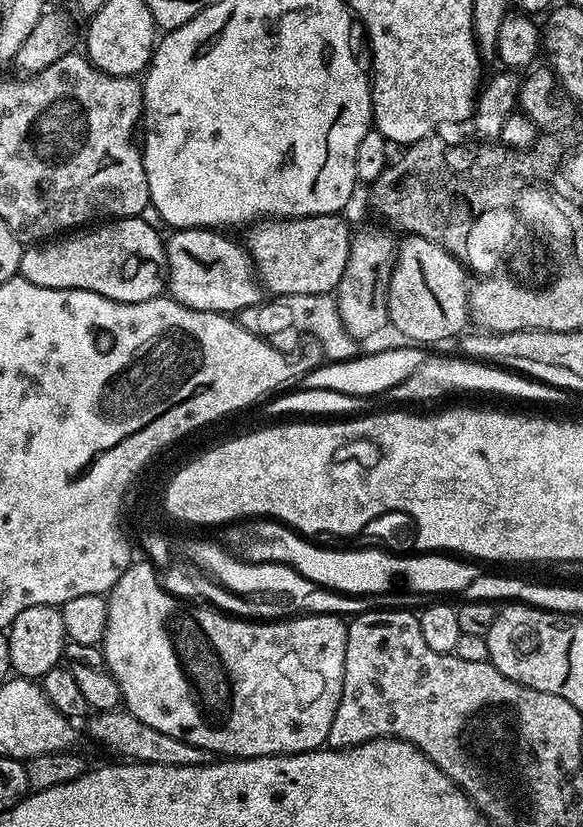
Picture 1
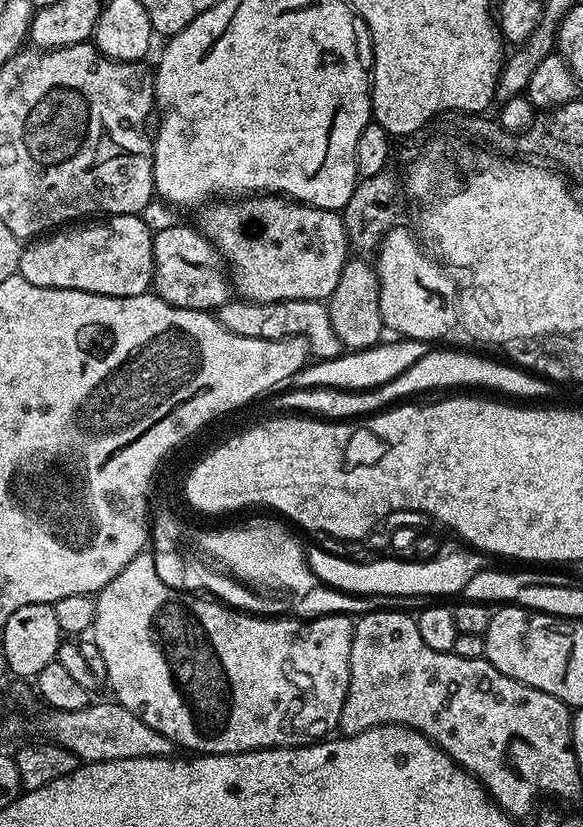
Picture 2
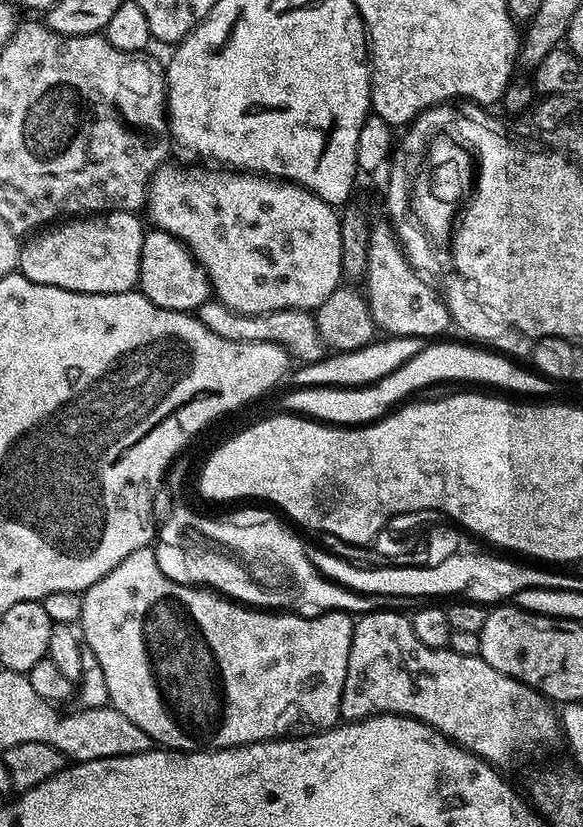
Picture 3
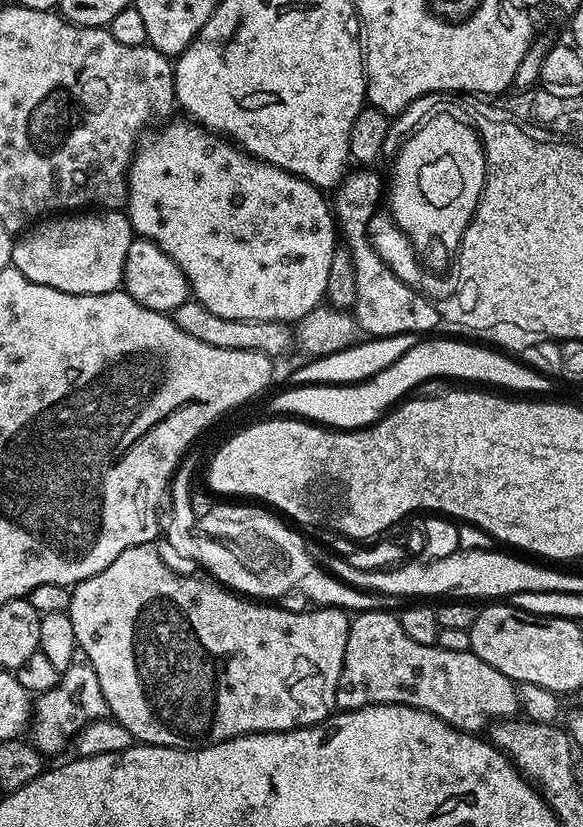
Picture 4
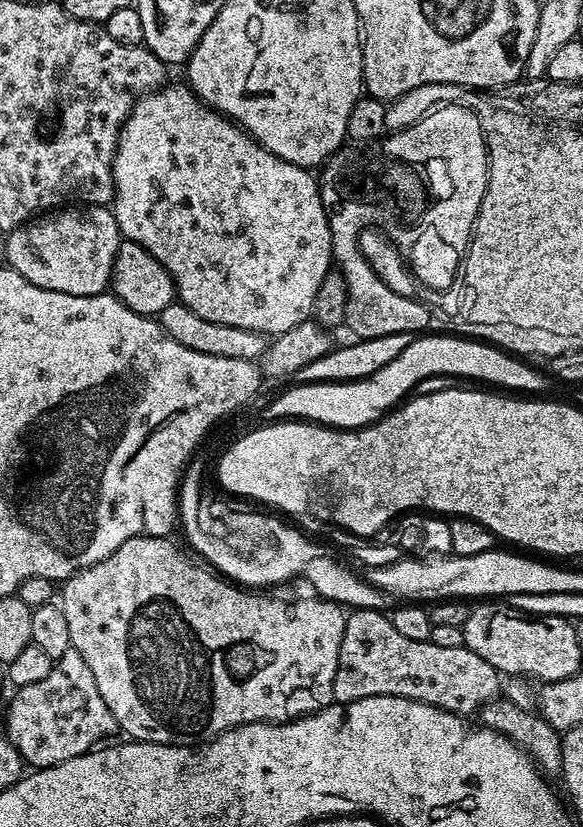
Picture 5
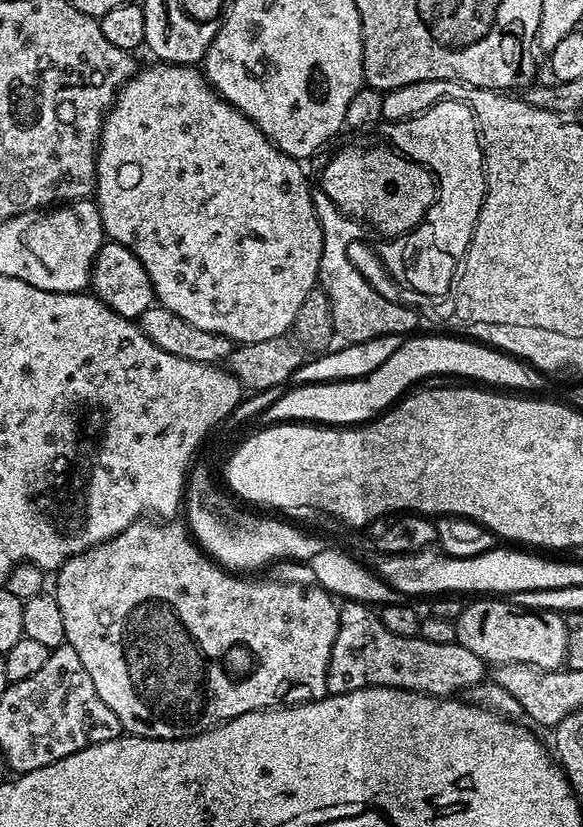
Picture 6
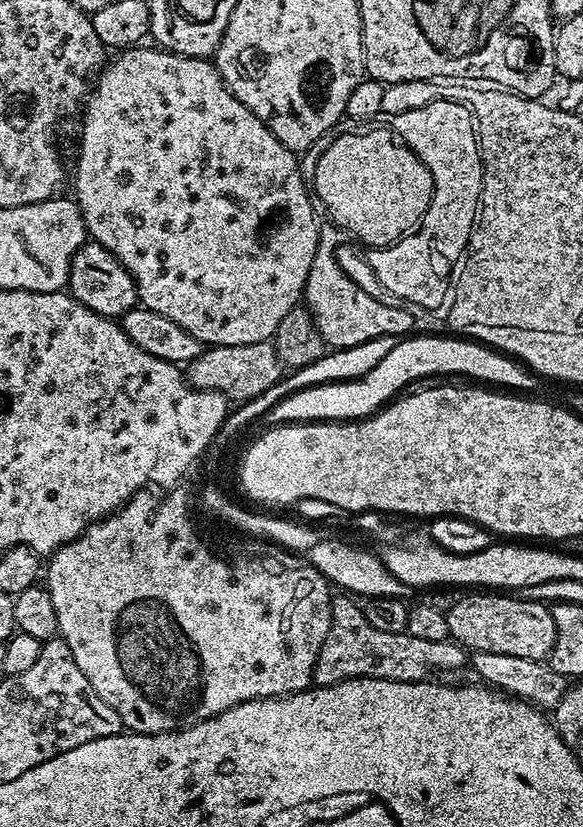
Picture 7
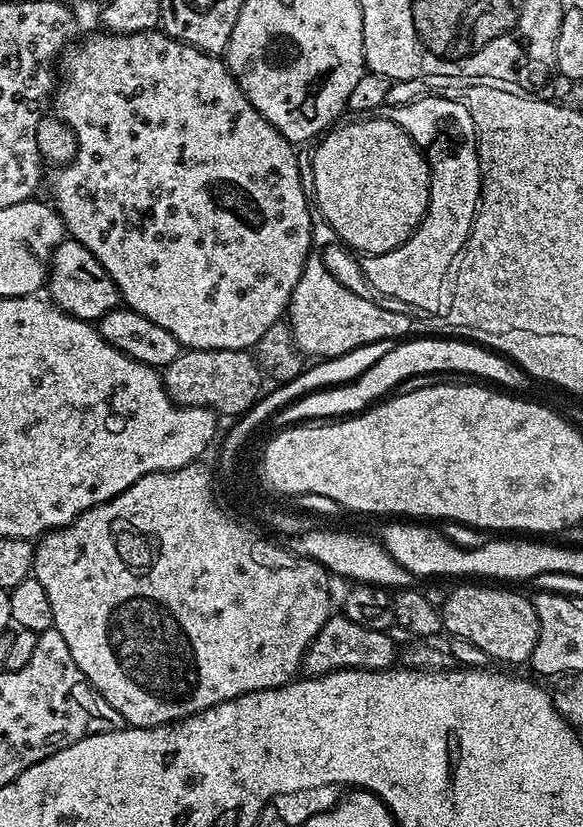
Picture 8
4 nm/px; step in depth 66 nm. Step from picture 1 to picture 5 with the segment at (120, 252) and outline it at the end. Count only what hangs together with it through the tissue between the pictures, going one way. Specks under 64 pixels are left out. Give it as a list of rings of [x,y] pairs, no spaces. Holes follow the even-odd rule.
[[[64,206],[49,211],[20,224],[13,232],[7,233],[4,256],[7,267],[14,269],[22,278],[42,286],[46,290],[58,290],[62,294],[75,296],[96,296],[105,291],[110,284],[112,261],[120,251],[120,227],[108,206]]]

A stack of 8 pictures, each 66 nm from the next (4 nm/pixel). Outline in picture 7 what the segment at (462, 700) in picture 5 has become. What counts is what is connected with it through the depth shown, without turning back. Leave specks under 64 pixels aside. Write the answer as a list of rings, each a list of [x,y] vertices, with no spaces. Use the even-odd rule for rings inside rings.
[[[336,594],[332,598],[330,630],[326,630],[326,642],[318,650],[318,662],[312,671],[313,681],[325,688],[343,680],[358,678],[382,678],[394,682],[414,682],[429,679],[439,668],[460,668],[466,664],[466,652],[459,644],[443,640],[426,642],[407,632],[386,634],[366,622],[359,603],[351,595]]]

